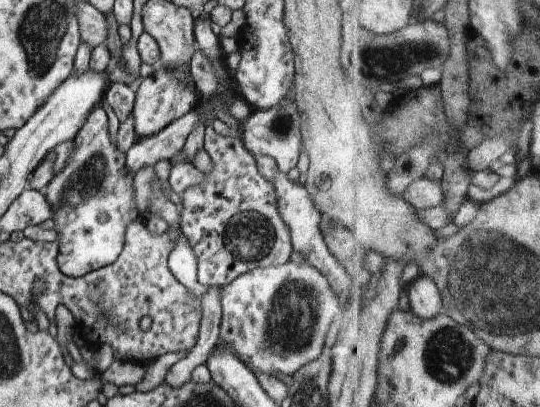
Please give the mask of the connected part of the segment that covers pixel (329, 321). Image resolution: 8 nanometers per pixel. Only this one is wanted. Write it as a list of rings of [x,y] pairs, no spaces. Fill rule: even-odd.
[[[290,260],[279,266],[246,272],[232,283],[220,287],[220,338],[234,347],[243,363],[247,360],[253,364],[253,370],[273,376],[276,373],[294,375],[302,366],[322,353],[325,341],[332,336],[341,313],[338,295],[331,283],[309,263],[297,264]]]

